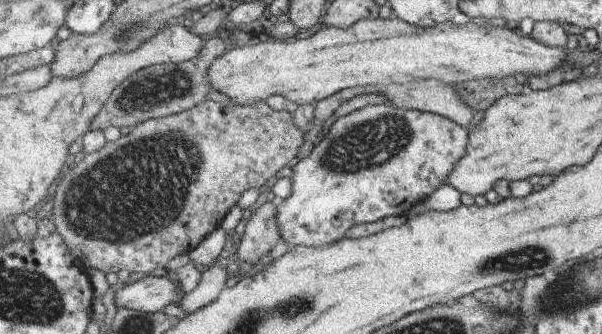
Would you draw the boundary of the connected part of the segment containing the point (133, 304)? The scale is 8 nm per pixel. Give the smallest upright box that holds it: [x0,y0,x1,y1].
[114,276,182,313]

